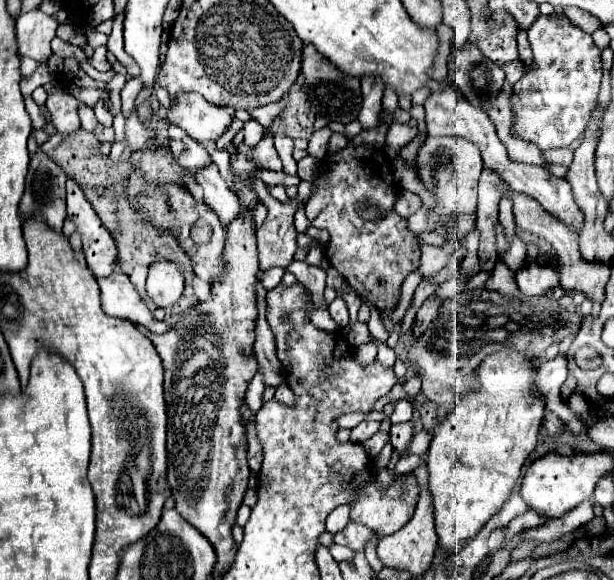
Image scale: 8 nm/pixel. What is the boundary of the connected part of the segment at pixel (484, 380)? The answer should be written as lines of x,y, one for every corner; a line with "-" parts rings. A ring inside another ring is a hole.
505,349
485,357
477,369
481,387
473,393
461,395
455,401
453,411
449,411
443,425
435,427
433,441
427,457
429,471
429,493
435,511
435,529
439,535
439,551
445,557
459,553
469,539
473,539
479,529
503,507
509,499
527,457
537,445
539,427
545,413
545,401
533,391
533,365
531,361
515,351

